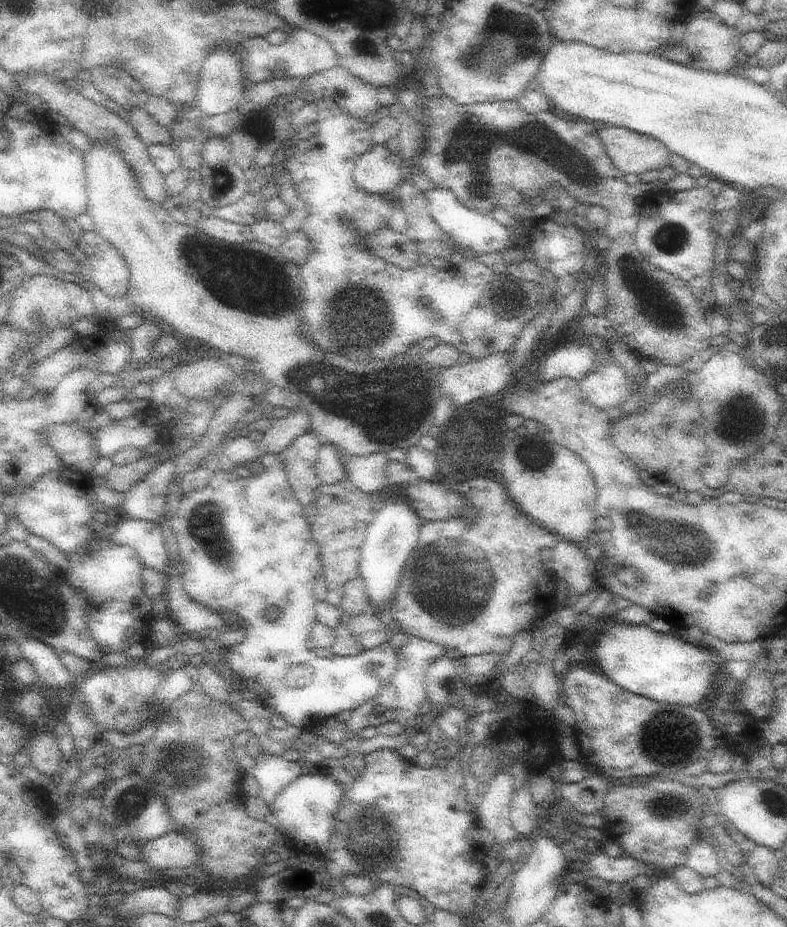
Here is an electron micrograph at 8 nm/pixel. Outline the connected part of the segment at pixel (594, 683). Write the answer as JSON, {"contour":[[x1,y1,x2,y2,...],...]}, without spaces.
{"contour":[[586,668,568,671,560,680,564,700,572,708,576,719,573,734,578,739,581,755,614,779,654,776,657,774,681,773,711,752,723,742,722,733,706,716,706,708,674,703,661,703,622,690,603,672]]}

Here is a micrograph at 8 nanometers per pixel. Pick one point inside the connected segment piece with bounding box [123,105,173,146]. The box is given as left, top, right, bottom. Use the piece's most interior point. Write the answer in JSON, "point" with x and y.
{"point":[149,130]}

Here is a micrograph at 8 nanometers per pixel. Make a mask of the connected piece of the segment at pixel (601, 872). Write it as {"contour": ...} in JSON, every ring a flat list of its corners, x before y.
{"contour":[[607,854,592,855,586,862,582,870,585,878,602,878,606,882,632,881,636,876,645,874,646,863,637,858,623,855,621,857,610,857]]}

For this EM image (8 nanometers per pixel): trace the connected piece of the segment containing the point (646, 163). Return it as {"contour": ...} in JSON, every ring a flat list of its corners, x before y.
{"contour":[[606,124,598,125,597,133,614,166,625,175,640,175,670,165,672,152,654,137]]}

